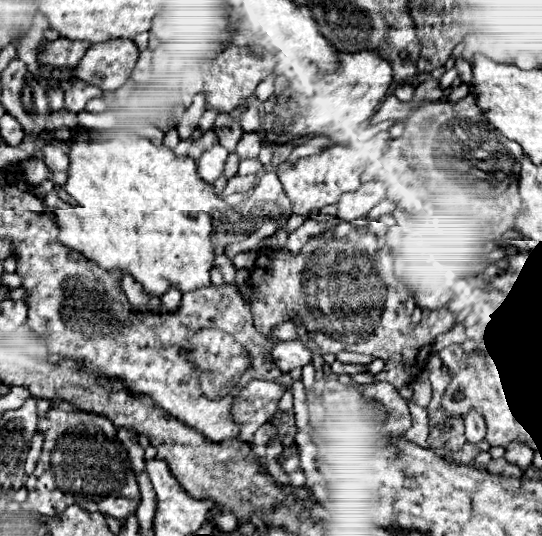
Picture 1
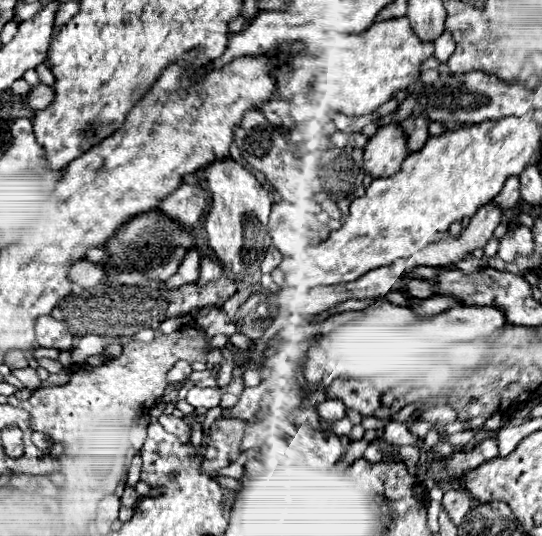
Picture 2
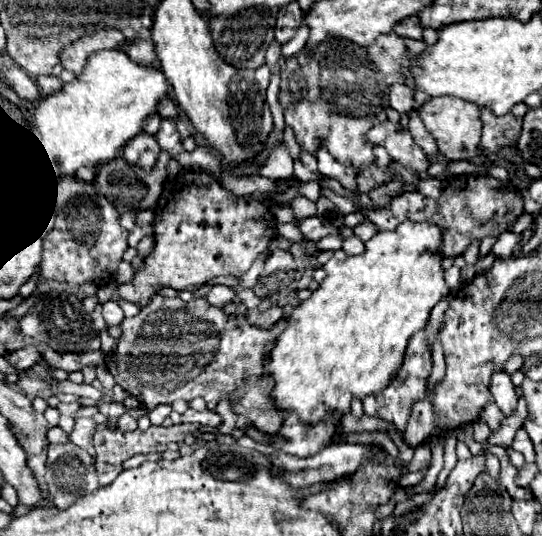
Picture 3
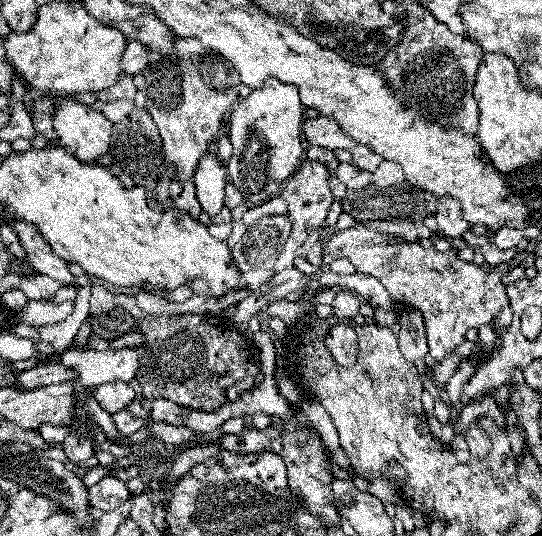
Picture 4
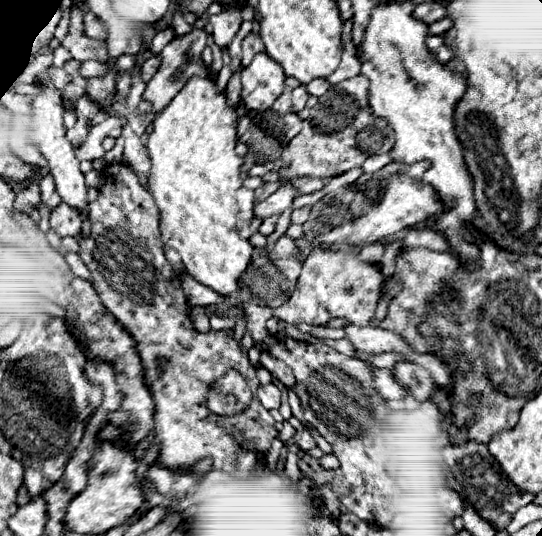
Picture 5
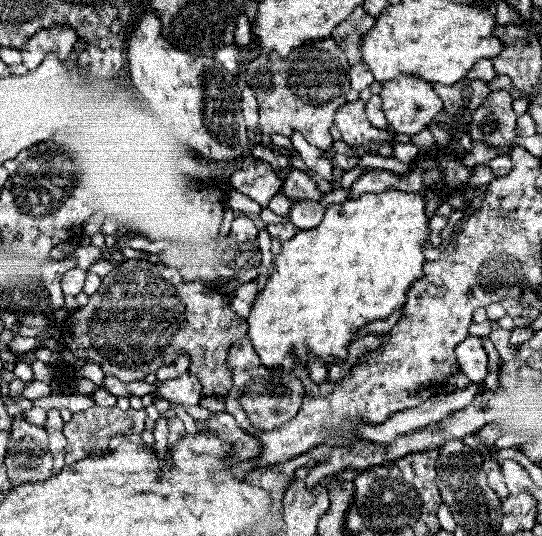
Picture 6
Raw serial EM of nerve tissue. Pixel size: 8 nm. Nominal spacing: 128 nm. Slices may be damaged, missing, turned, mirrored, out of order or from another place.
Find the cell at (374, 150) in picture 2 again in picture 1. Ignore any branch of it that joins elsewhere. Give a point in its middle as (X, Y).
(108, 66)

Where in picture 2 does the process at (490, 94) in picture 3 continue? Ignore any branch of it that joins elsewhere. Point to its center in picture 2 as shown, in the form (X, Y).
(372, 68)

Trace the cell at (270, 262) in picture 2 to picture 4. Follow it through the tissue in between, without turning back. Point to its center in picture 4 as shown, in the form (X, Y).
(232, 198)

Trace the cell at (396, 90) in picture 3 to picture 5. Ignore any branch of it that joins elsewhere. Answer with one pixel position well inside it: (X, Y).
(317, 88)

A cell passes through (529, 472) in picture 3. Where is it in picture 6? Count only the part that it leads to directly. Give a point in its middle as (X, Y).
(488, 435)

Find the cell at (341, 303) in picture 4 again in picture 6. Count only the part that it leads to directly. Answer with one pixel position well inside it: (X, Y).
(187, 390)

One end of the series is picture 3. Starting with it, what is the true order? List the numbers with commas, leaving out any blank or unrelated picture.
3, 6, 1, 5, 4, 2

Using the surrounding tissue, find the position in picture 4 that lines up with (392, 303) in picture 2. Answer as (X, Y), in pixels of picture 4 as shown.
(168, 335)

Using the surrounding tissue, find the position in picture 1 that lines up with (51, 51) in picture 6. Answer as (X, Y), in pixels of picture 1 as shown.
(468, 38)

